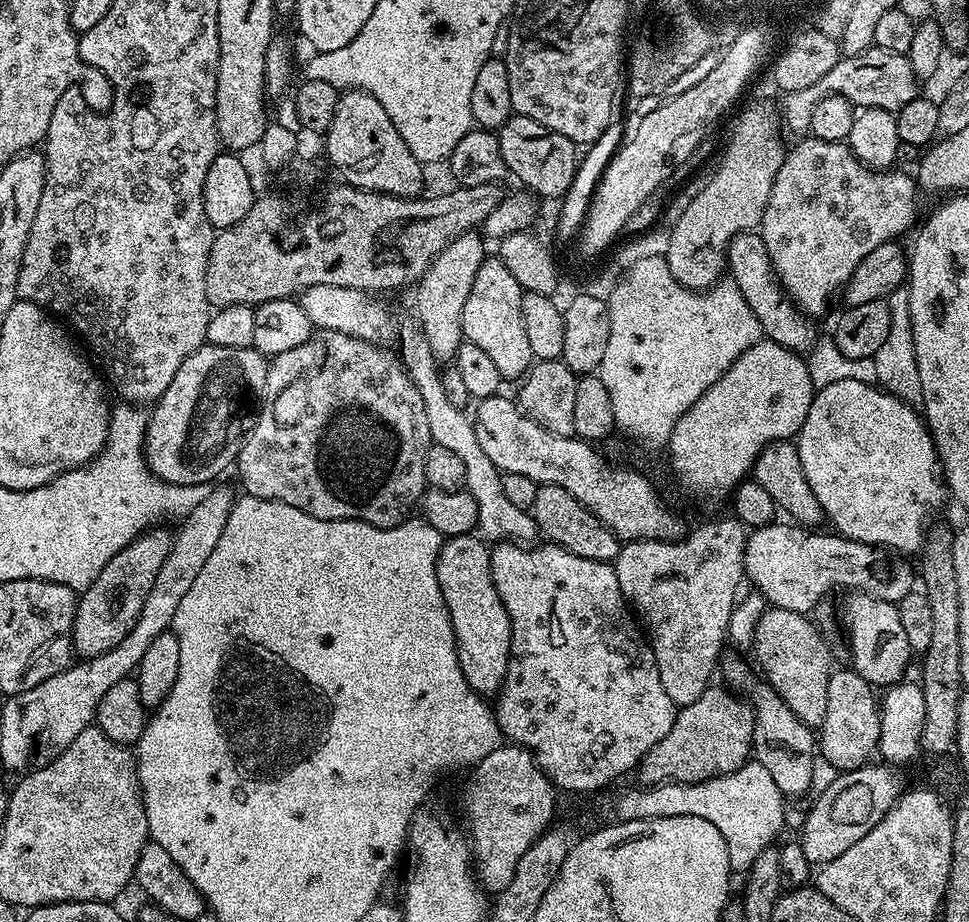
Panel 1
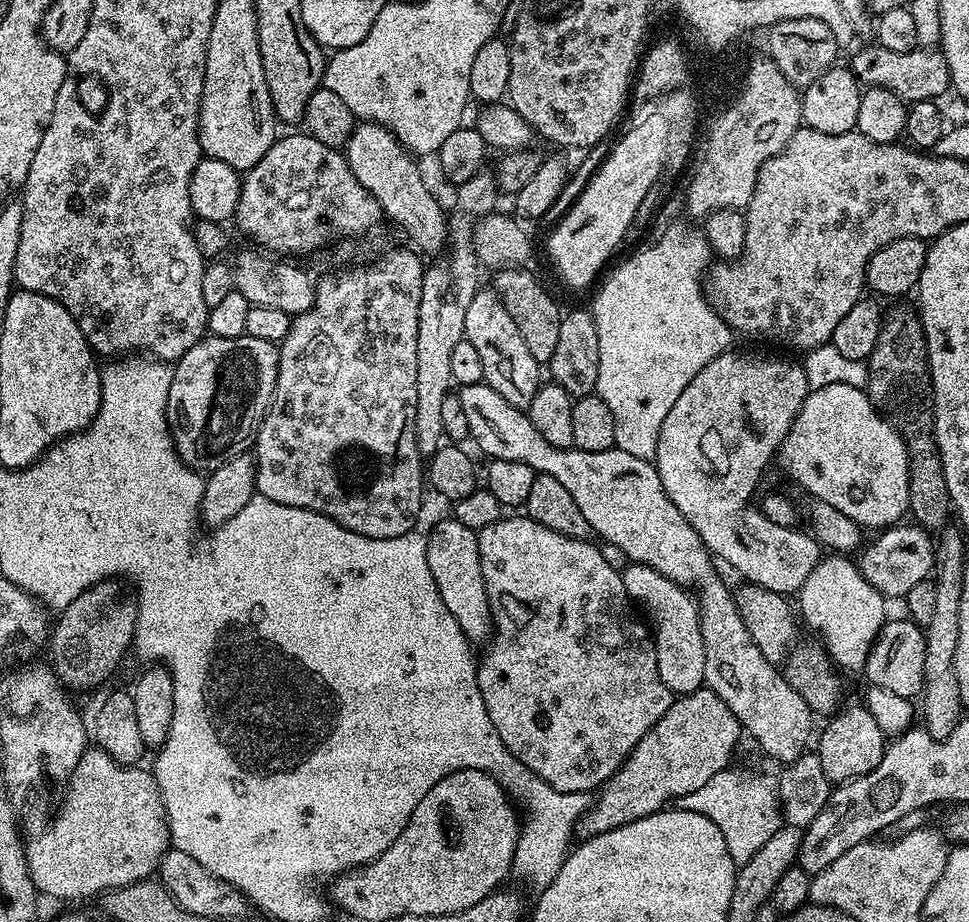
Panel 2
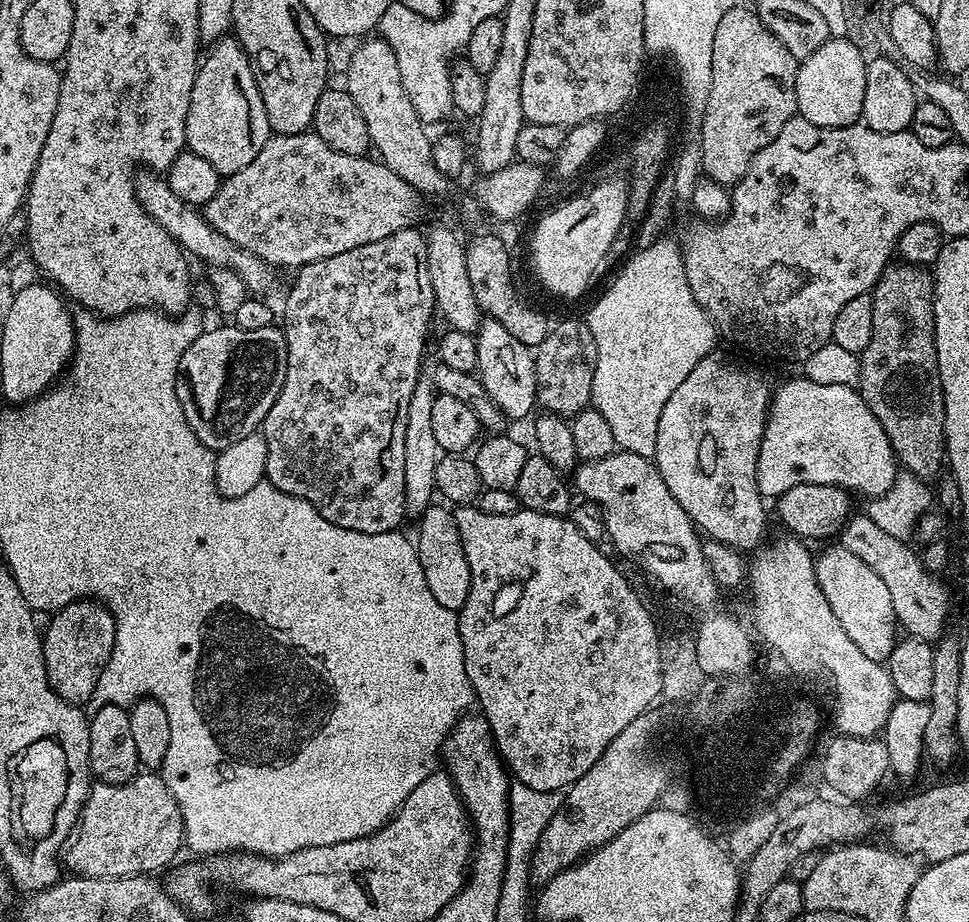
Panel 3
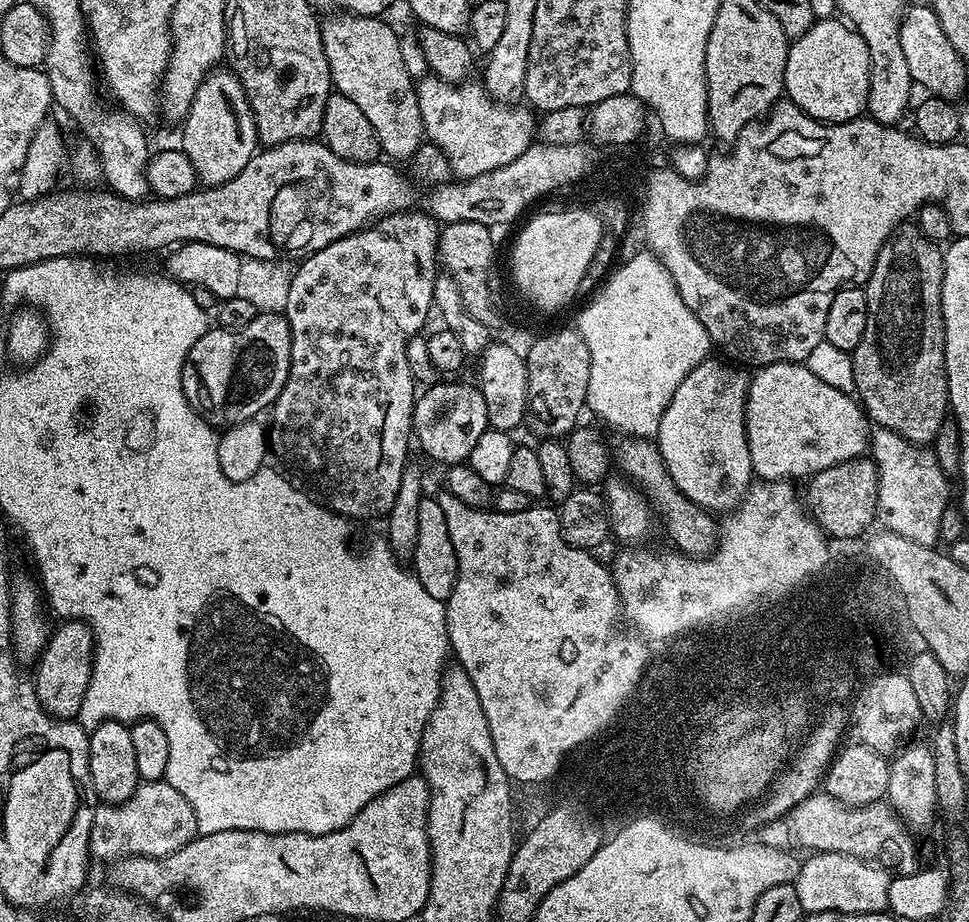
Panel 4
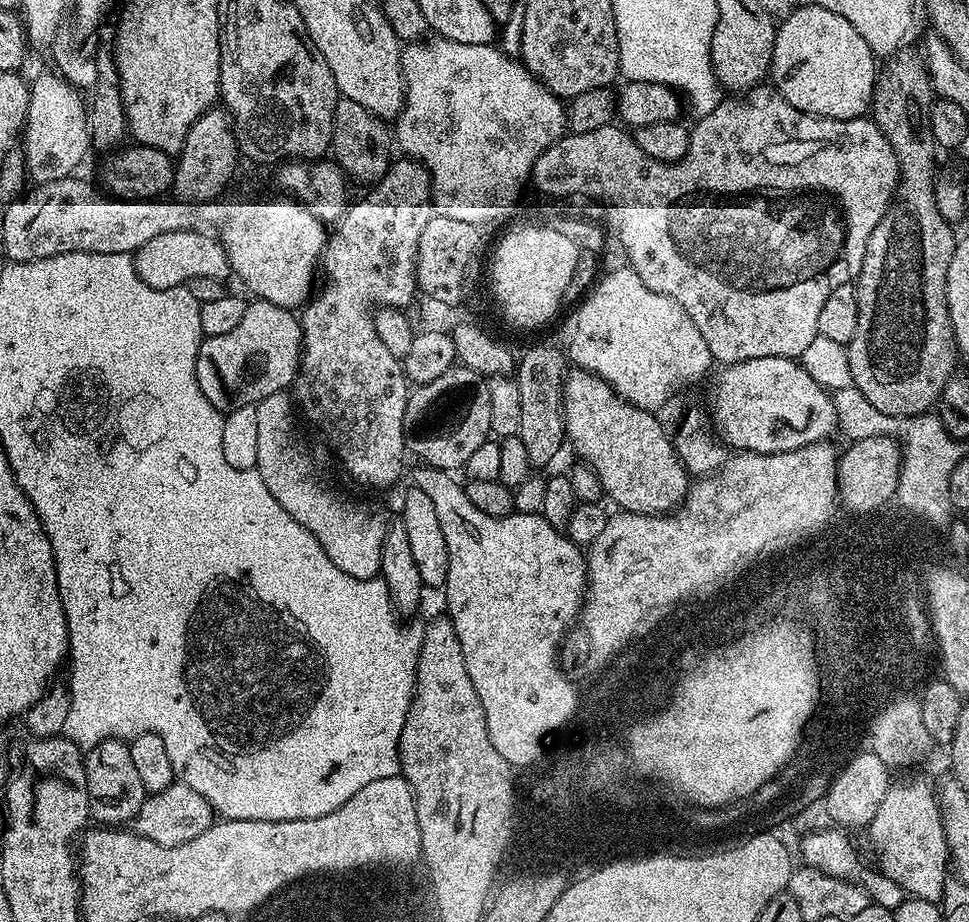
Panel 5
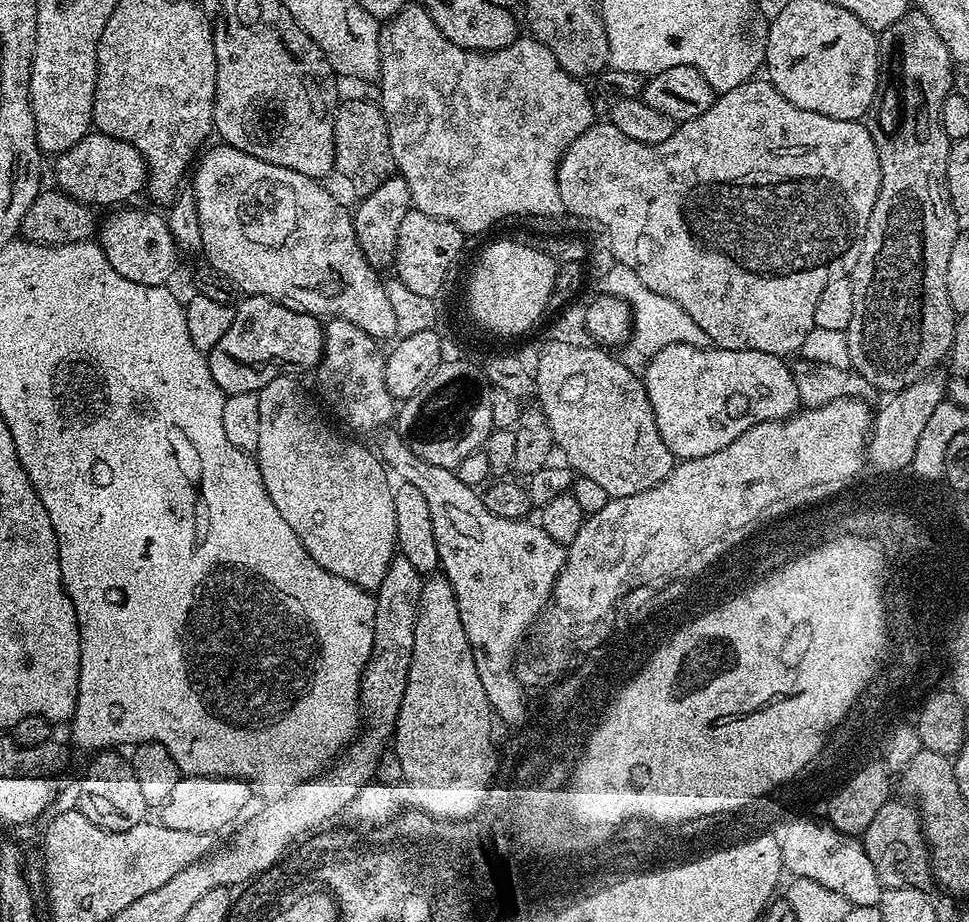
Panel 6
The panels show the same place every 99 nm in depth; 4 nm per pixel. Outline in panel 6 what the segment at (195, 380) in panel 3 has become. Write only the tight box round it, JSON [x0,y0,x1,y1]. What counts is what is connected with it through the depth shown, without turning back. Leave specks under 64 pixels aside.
[206,295,324,393]

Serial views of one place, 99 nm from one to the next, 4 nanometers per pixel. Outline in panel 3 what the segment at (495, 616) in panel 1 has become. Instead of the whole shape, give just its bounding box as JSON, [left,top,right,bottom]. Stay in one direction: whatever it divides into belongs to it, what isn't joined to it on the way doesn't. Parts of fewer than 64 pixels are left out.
[414,503,470,610]

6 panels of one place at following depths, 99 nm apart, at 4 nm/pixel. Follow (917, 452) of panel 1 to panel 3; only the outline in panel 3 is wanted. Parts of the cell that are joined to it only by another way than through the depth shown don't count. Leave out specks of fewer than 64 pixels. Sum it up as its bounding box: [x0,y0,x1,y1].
[756,378,898,498]

